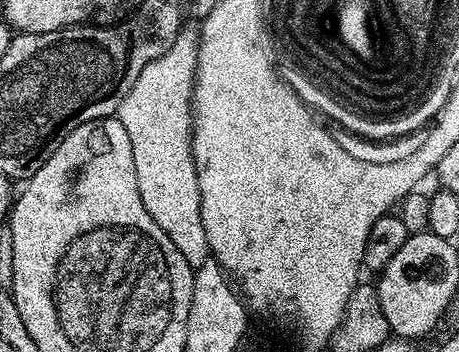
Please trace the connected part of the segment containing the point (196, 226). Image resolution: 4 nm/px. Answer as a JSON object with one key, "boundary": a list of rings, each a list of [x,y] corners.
{"boundary":[[[182,29],[179,37],[171,41],[171,49],[163,57],[155,57],[135,77],[135,85],[127,89],[127,97],[123,97],[116,113],[131,140],[143,209],[151,213],[151,221],[171,237],[175,249],[183,253],[183,261],[194,269],[211,258],[207,233],[203,233],[199,181],[193,160],[193,82],[200,45],[196,30]]]}

